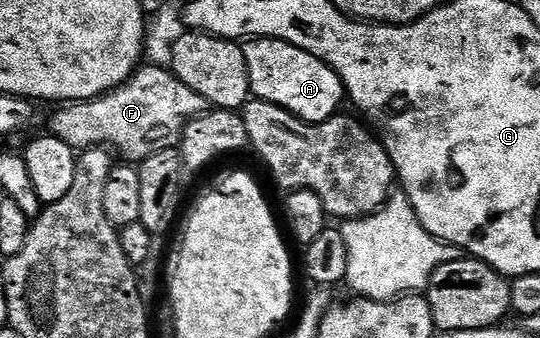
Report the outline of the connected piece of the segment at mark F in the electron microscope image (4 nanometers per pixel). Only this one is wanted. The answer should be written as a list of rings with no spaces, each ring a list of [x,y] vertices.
[[[164,64],[144,65],[119,88],[103,93],[91,101],[69,103],[58,108],[61,110],[50,119],[48,132],[67,143],[74,151],[108,147],[114,154],[122,153],[125,156],[122,158],[129,163],[140,163],[159,151],[174,148],[181,140],[181,132],[188,127],[190,121],[210,112],[211,106],[207,99],[203,99],[203,95],[195,95],[195,91],[191,91],[191,87],[187,87],[187,83],[179,80]]]

